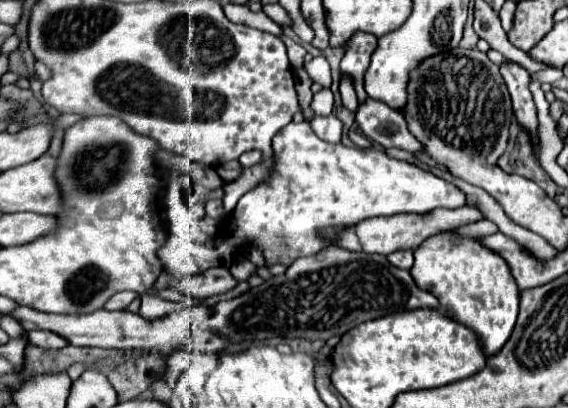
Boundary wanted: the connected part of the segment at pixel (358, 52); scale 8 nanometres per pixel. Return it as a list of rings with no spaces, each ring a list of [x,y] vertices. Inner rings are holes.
[[[355,34],[355,38],[351,38],[351,42],[347,42],[345,56],[341,60],[341,74],[349,74],[361,104],[367,98],[367,94],[363,90],[363,74],[369,66],[371,54],[375,50],[375,42],[377,42],[377,38],[373,34]]]

